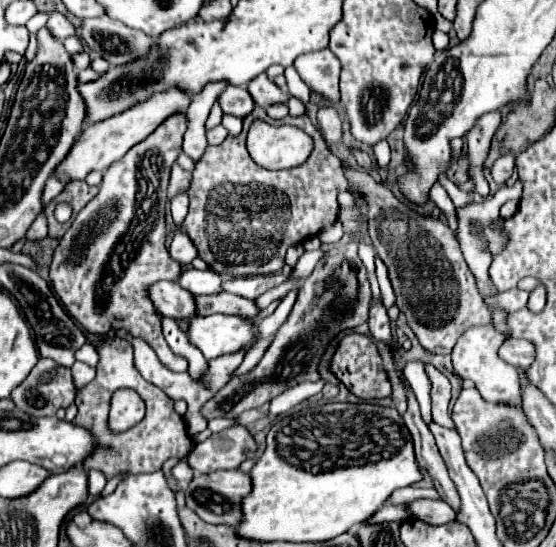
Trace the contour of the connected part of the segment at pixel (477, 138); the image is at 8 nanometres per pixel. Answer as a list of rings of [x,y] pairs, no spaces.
[[[486,112],[484,116],[480,116],[474,124],[474,128],[466,134],[466,146],[468,146],[468,156],[470,156],[470,162],[472,162],[472,168],[470,168],[470,176],[474,178],[476,182],[476,192],[484,198],[490,196],[490,188],[488,188],[488,182],[486,178],[482,176],[482,162],[488,154],[488,148],[490,148],[490,140],[492,140],[492,134],[496,132],[500,124],[500,112]]]

